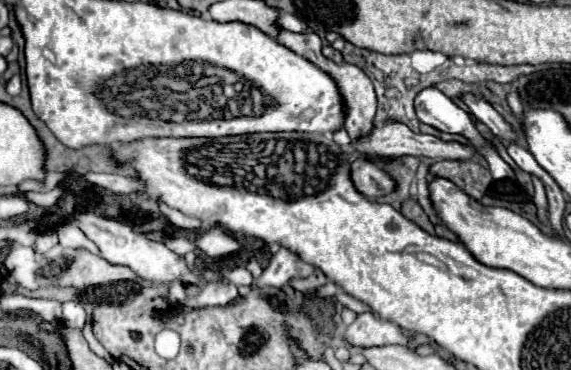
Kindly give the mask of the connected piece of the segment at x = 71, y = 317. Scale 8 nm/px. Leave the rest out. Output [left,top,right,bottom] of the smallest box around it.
[62,302,88,328]

